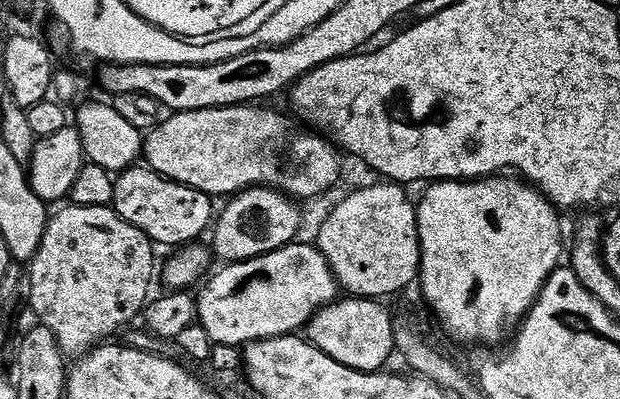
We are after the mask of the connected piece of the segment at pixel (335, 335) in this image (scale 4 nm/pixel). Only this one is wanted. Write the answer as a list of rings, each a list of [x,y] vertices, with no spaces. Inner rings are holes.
[[[355,298],[332,304],[322,311],[319,321],[322,320],[313,337],[315,350],[325,352],[337,364],[345,364],[350,370],[365,374],[378,374],[382,367],[396,353],[395,329],[396,320],[391,319],[391,314],[386,310],[384,303],[369,298]]]

